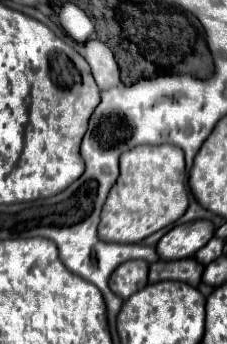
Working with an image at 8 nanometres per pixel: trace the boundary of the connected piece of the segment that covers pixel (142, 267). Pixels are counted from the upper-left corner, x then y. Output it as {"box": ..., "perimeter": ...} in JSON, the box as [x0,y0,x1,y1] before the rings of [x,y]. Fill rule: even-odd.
{"box":[109,260,149,300],"perimeter":[[[129,260],[123,262],[109,278],[109,288],[127,300],[131,294],[141,290],[147,284],[147,274],[149,274],[149,262],[145,260]]]}

